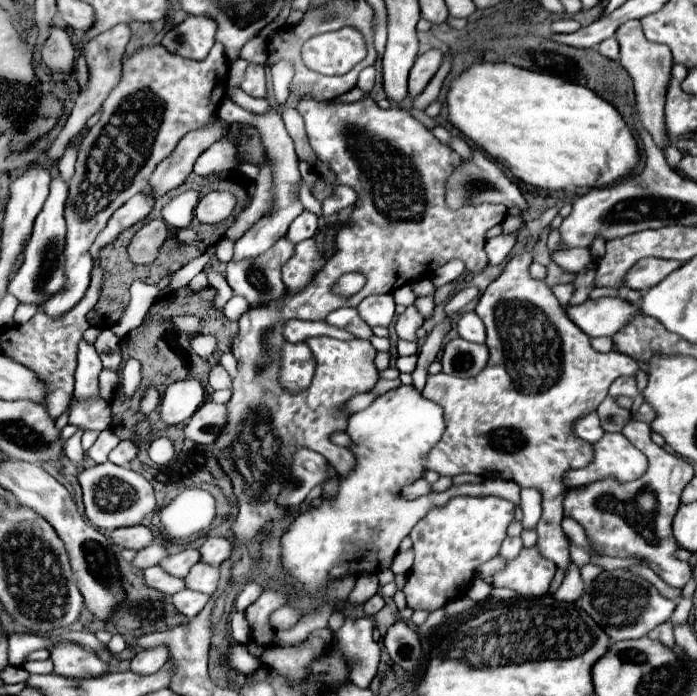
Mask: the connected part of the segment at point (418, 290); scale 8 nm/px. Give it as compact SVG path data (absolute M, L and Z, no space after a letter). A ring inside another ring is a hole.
M430 278L415 279L410 282L410 286L417 296L427 296L435 293L435 287Z

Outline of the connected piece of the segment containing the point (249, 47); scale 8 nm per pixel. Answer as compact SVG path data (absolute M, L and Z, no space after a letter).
M254 37L250 39L242 51L240 51L240 57L248 63L266 63L266 43L260 39L260 37Z

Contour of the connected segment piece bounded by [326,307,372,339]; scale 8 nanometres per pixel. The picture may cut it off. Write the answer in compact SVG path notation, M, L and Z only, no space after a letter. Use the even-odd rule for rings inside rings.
M342 307L338 311L332 311L326 317L326 323L336 325L340 329L346 329L346 331L354 333L360 339L370 339L372 337L370 325L366 325L366 321L362 321L362 317L358 315L358 309L356 307Z

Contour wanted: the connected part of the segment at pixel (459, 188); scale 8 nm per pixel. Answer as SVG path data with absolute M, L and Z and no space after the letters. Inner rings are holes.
M474 149L472 159L464 161L446 181L446 195L448 195L448 205L452 209L460 209L462 205L478 205L478 203L502 203L504 207L516 207L520 211L528 209L526 199L522 197L520 189L500 171L500 167L490 161L482 151Z

